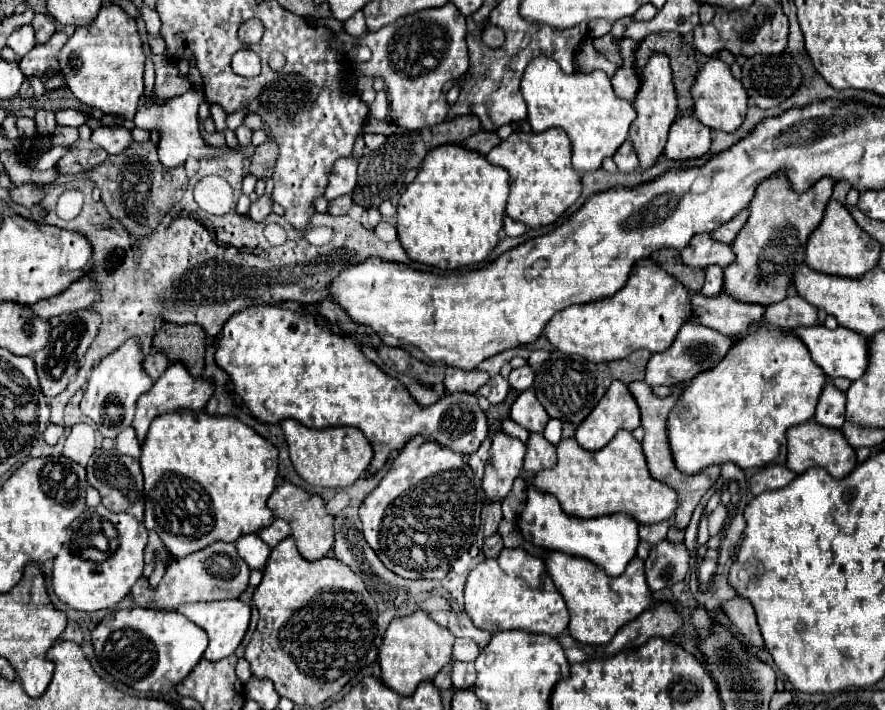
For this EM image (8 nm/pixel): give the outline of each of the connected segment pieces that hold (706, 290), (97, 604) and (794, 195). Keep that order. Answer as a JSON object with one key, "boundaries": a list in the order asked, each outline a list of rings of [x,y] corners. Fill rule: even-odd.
{"boundaries":[[[[720,266],[706,268],[706,282],[702,288],[704,296],[718,296],[724,288],[724,270]]],[[[102,504],[94,508],[94,512],[100,512],[100,518],[110,520],[114,528],[118,530],[118,550],[110,554],[104,562],[92,562],[84,560],[70,552],[68,546],[62,548],[62,552],[54,558],[54,572],[52,572],[52,586],[58,598],[68,604],[74,610],[104,610],[114,608],[120,600],[124,600],[138,578],[142,578],[144,570],[144,550],[148,546],[148,530],[142,522],[126,516],[126,514],[114,514],[106,510]]],[[[784,174],[764,180],[750,202],[750,216],[736,240],[732,250],[736,260],[726,266],[726,294],[754,302],[754,304],[774,304],[786,298],[790,286],[790,268],[804,260],[804,246],[812,230],[820,224],[824,208],[832,196],[834,180],[822,178],[806,192],[794,192]]]]}

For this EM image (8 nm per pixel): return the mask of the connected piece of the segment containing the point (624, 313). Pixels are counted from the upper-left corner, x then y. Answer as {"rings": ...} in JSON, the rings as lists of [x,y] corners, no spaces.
{"rings":[[[638,260],[628,276],[624,288],[612,298],[570,306],[546,324],[544,336],[552,346],[566,354],[586,356],[594,362],[610,362],[626,358],[630,352],[646,348],[650,352],[664,352],[678,334],[678,328],[690,314],[690,292],[672,276],[666,276],[652,260]]]}

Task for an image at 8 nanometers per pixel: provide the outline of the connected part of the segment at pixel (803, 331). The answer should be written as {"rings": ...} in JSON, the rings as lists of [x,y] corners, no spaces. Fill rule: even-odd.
{"rings":[[[808,326],[808,328],[794,328],[790,332],[794,332],[806,344],[814,364],[822,368],[826,378],[844,376],[848,380],[858,380],[864,374],[868,364],[868,344],[864,336],[842,326],[838,326],[836,330],[828,330],[826,326]]]}

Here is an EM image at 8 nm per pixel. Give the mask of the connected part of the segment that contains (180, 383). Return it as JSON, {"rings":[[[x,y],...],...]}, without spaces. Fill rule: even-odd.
{"rings":[[[176,362],[176,364],[170,364],[168,370],[158,378],[158,382],[154,382],[152,390],[146,392],[146,396],[142,396],[138,400],[138,406],[136,406],[136,418],[132,422],[132,428],[136,430],[136,438],[138,442],[142,444],[146,434],[148,434],[148,428],[150,428],[150,422],[156,418],[156,416],[162,416],[162,414],[168,414],[168,412],[180,412],[180,410],[204,410],[206,402],[212,398],[214,394],[214,384],[210,380],[204,380],[204,378],[192,378],[184,364]]]}

